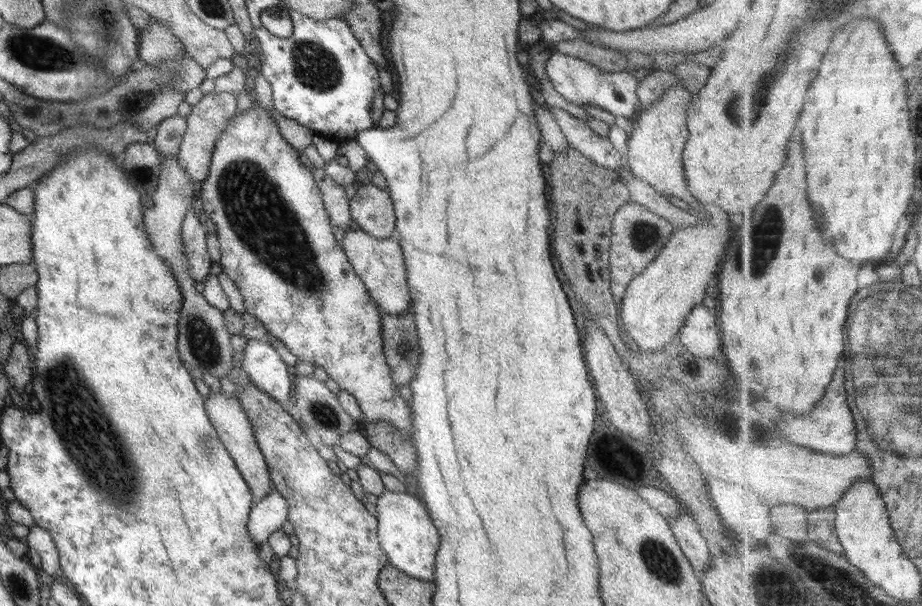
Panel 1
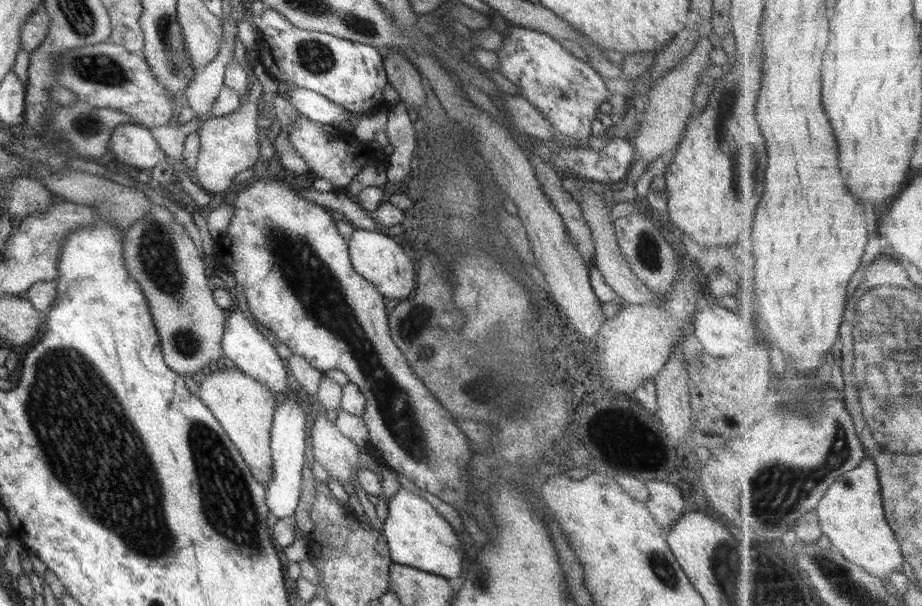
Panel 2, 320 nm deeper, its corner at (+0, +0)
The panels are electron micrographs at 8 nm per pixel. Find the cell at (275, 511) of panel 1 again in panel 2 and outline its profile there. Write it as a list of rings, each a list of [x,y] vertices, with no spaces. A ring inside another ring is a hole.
[[[293,395],[281,399],[272,416],[270,428],[272,477],[265,487],[265,502],[268,512],[271,512],[277,519],[293,515],[299,496],[301,496],[300,472],[303,468],[303,454],[305,454],[305,416]]]

